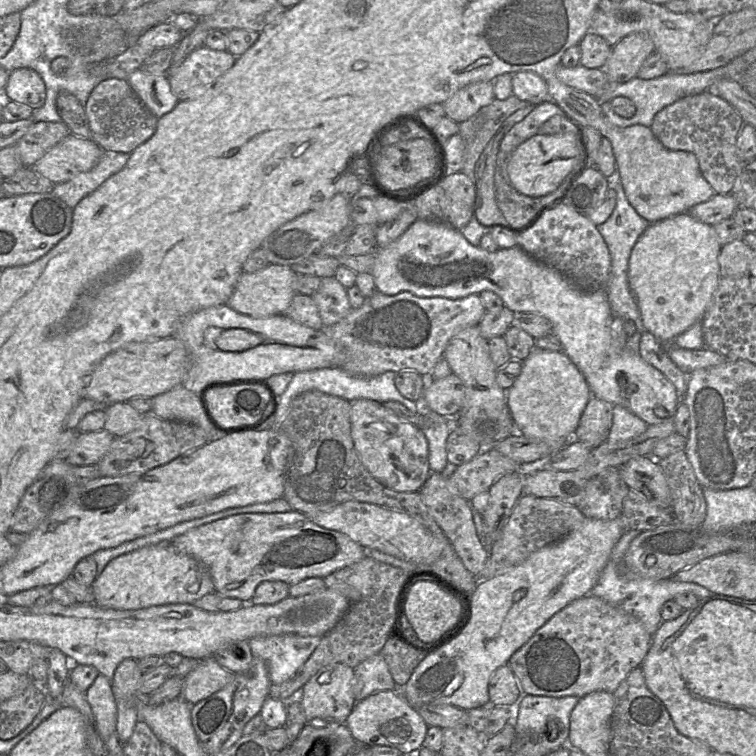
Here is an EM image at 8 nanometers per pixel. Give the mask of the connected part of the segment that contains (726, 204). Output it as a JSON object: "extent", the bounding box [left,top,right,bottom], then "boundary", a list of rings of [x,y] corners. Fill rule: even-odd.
{"extent":[689,194,739,225],"boundary":[[[715,194],[709,200],[693,206],[689,213],[699,221],[715,225],[732,217],[739,205],[732,194]]]}

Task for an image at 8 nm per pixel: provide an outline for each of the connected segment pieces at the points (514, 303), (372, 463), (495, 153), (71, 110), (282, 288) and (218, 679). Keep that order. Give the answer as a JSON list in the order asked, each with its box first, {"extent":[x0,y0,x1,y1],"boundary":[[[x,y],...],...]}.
[{"extent":[371,219,681,425],"boundary":[[[417,219],[394,242],[384,248],[377,248],[376,260],[371,275],[381,293],[393,296],[408,291],[419,297],[444,297],[459,299],[484,291],[496,293],[504,307],[514,313],[536,313],[552,323],[565,353],[586,379],[592,395],[614,406],[621,405],[645,421],[648,425],[672,421],[681,402],[671,381],[657,368],[647,363],[638,353],[622,346],[612,336],[614,315],[607,294],[604,291],[585,291],[575,286],[562,273],[525,253],[520,247],[499,248],[488,252],[473,246],[461,230],[445,223]]]},{"extent":[349,399,431,491],"boundary":[[[366,399],[349,402],[351,436],[364,467],[375,479],[392,490],[419,491],[431,474],[428,443],[421,429],[402,420],[381,403]]]},{"extent":[474,100,574,228],"boundary":[[[551,100],[536,106],[529,105],[511,114],[489,141],[479,159],[476,161],[474,217],[484,227],[501,225],[504,227],[525,228],[529,226],[543,208],[567,193],[573,181],[574,173],[566,178],[552,193],[541,197],[530,197],[518,192],[511,184],[507,166],[514,150],[529,138],[538,134],[539,128],[551,117],[564,114],[563,110]]]},{"extent":[56,91,92,139],"boundary":[[[67,91],[59,92],[56,106],[62,121],[68,126],[71,133],[78,137],[92,139],[84,106],[73,94]]]},{"extent":[226,264,303,317],"boundary":[[[276,264],[253,273],[242,272],[226,305],[251,317],[285,315],[296,294],[297,275],[303,274],[296,274],[289,266]]]},{"extent":[180,657,235,705],"boundary":[[[213,657],[200,660],[200,663],[184,677],[180,696],[190,705],[219,691],[232,681],[235,674],[221,667]]]}]

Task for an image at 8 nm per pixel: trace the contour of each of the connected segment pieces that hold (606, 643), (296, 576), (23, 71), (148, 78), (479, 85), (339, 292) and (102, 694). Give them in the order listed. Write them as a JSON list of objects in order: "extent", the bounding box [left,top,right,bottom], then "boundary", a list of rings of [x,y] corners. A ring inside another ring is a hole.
[{"extent":[508,594,652,698],"boundary":[[[588,594],[554,614],[508,664],[529,695],[581,698],[595,691],[614,693],[630,671],[641,666],[652,638],[636,617]]]},{"extent":[170,511,366,601],"boundary":[[[298,511],[237,514],[190,529],[173,538],[170,544],[176,551],[193,557],[208,570],[214,593],[241,601],[250,601],[257,586],[264,581],[282,581],[293,585],[311,577],[324,578],[366,557],[366,549],[362,545],[341,532],[319,526]]]},{"extent":[4,68,46,109],"boundary":[[[18,68],[9,73],[4,87],[6,101],[25,104],[32,109],[40,108],[46,100],[46,86],[41,76],[30,68]]]},{"extent":[127,68,178,118],"boundary":[[[139,68],[127,78],[132,90],[144,105],[160,118],[174,109],[178,103],[166,75],[157,75]]]},{"extent":[442,81,494,124],"boundary":[[[483,81],[464,86],[442,105],[445,116],[459,124],[492,103],[494,99],[492,82]]]},{"extent":[311,276,352,327],"boundary":[[[335,276],[321,278],[318,290],[311,297],[318,308],[324,327],[336,324],[352,310],[347,289]]]},{"extent":[85,674,117,742],"boundary":[[[98,674],[85,691],[85,697],[93,713],[94,727],[105,742],[116,732],[117,722],[117,707],[110,681],[103,674]]]}]

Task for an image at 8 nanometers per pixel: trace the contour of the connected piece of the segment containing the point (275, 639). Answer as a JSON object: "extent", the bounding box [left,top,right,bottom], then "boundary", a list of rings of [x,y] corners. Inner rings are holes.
{"extent":[247,634,321,685],"boundary":[[[284,634],[277,636],[258,636],[249,639],[247,642],[254,658],[263,660],[267,665],[271,683],[278,685],[288,681],[298,672],[316,647],[318,647],[320,641],[321,637],[319,636]]]}

